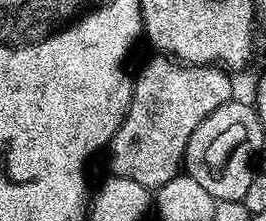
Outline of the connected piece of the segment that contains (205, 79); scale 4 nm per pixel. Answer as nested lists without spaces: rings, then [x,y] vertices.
[[[154,54],[154,57],[133,77],[130,89],[130,105],[126,117],[108,145],[110,169],[120,178],[132,178],[140,186],[157,190],[164,187],[172,178],[179,175],[186,158],[188,138],[212,110],[224,106],[235,95],[230,85],[231,73],[221,66],[213,64],[183,64],[166,54]]]

